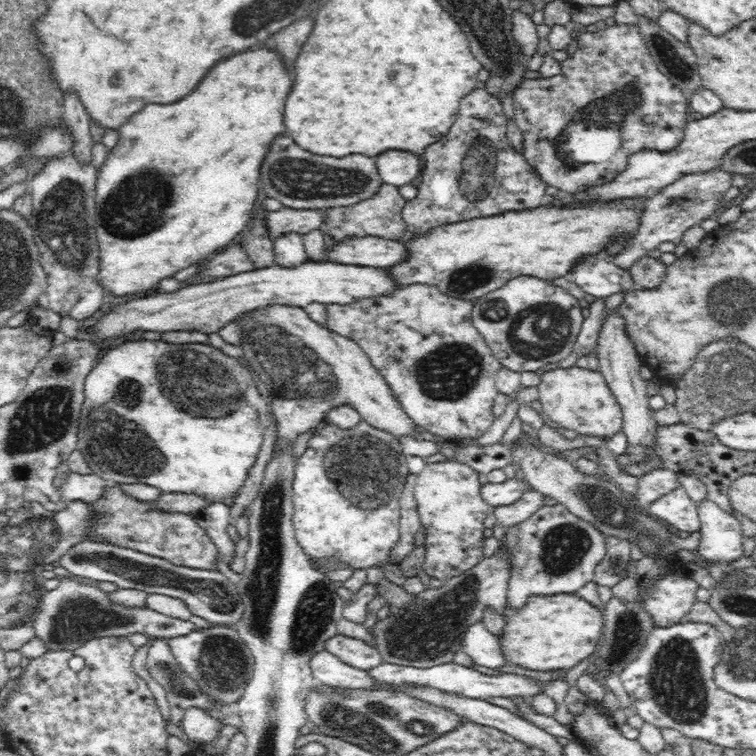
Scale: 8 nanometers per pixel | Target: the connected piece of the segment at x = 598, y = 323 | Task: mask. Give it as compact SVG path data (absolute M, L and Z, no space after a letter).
M597 298L597 300L590 305L589 317L582 322L572 352L570 352L564 360L560 360L557 366L561 368L573 367L580 356L596 350L598 335L604 323L605 308L605 299Z

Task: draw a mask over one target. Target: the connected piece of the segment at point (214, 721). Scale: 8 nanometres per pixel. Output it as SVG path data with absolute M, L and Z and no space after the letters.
M193 707L184 712L179 726L184 730L186 738L199 744L208 744L220 734L224 725L218 718L212 718L206 709Z

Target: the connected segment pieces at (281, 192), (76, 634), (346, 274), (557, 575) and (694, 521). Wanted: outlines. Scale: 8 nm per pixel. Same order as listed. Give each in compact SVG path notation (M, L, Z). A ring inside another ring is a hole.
M276 138L262 162L260 188L266 191L267 197L280 201L288 208L316 210L346 207L370 199L378 193L383 181L374 162L374 158L364 154L350 154L344 158L318 156L296 146L292 138ZM284 148L288 148L288 154Z
M73 576L62 579L54 590L46 592L40 600L40 613L33 619L35 636L43 641L48 651L76 650L88 640L106 637L126 637L140 633L146 637L171 639L187 636L198 628L188 620L160 614L147 605L142 608L111 602L108 593L91 584L78 582Z
M306 261L294 268L286 268L276 264L261 269L252 269L238 274L233 274L220 279L213 279L204 284L183 286L176 292L165 293L158 291L140 299L132 299L127 304L116 305L106 314L99 314L94 318L96 323L98 338L100 340L118 340L120 336L131 339L138 333L146 332L172 332L173 330L197 330L209 335L217 332L232 319L236 319L240 314L256 310L270 305L286 305L304 308L306 305L319 303L324 306L328 304L350 305L371 297L382 297L392 295L396 290L403 288L399 286L394 278L384 270L384 268L356 266L353 264L340 264L334 261L324 262Z
M544 505L530 518L520 524L506 528L501 545L507 548L511 564L510 578L507 580L507 608L522 608L532 595L572 594L593 580L593 572L597 564L606 554L605 534L587 520L572 514L564 505Z
M682 486L652 502L646 508L646 512L650 516L657 516L657 518L662 518L668 524L672 524L683 535L700 530L698 504L690 498L690 495Z

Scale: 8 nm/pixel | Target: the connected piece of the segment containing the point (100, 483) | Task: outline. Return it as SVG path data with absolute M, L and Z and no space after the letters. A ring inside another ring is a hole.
M71 472L68 476L65 474L59 492L61 498L66 502L84 501L93 505L102 496L102 492L108 484L107 480L94 472L88 472L85 475Z

